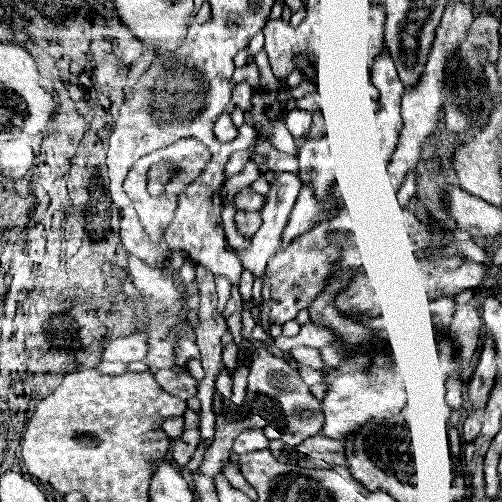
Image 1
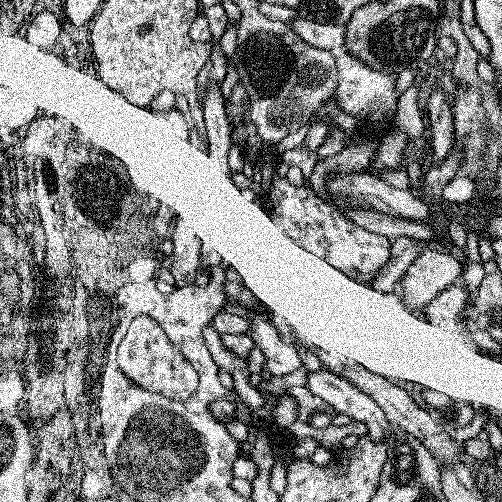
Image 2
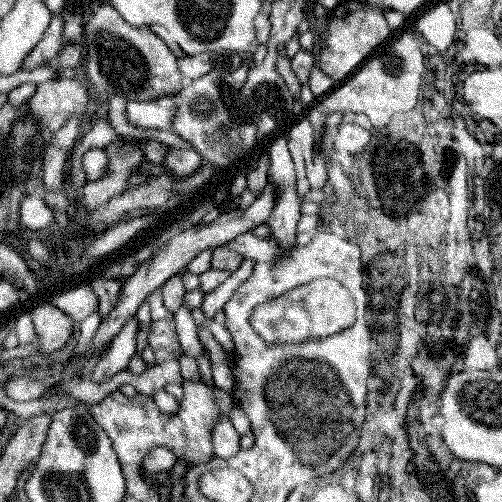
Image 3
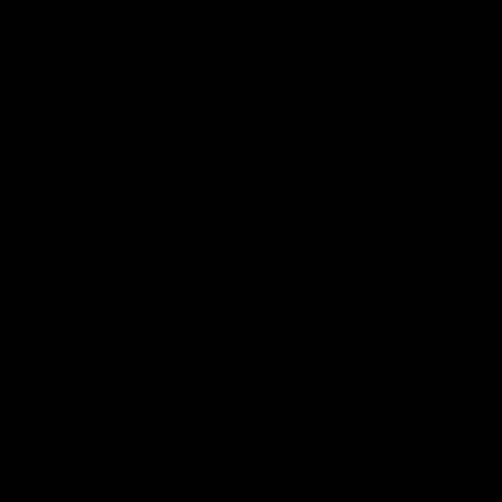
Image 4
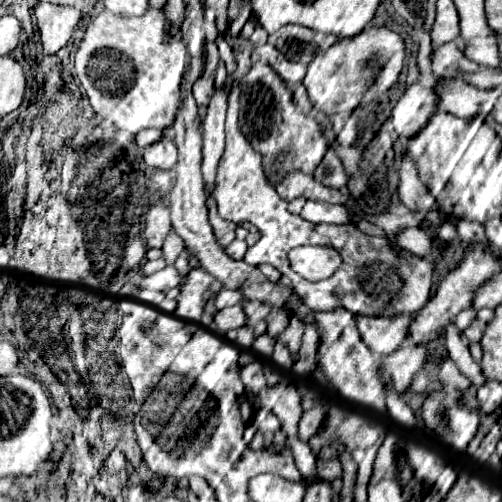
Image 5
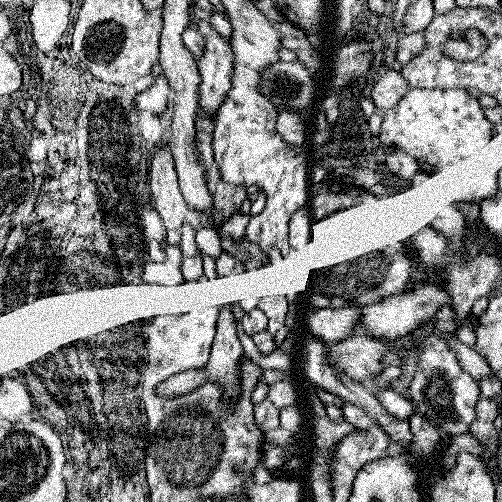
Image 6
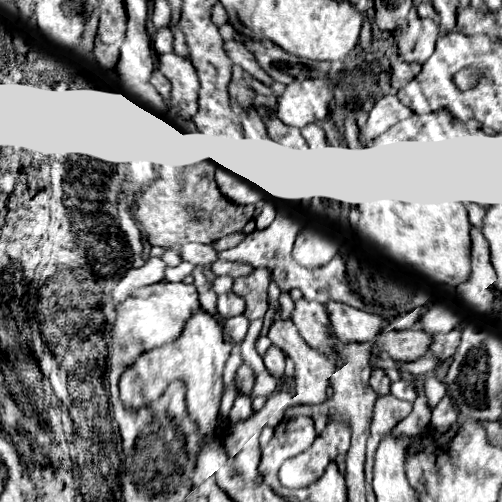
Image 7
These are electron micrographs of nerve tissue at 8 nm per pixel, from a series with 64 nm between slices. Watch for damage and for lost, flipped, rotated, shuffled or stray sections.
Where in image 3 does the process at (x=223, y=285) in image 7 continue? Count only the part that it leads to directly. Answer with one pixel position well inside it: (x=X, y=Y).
(x=305, y=411)

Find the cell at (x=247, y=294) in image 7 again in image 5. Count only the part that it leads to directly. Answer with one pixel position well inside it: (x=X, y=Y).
(x=257, y=311)

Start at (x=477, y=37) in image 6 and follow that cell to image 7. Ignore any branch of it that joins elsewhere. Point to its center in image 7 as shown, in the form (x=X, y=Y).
(x=467, y=77)

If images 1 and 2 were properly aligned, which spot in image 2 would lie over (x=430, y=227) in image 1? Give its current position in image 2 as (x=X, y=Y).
(x=394, y=257)

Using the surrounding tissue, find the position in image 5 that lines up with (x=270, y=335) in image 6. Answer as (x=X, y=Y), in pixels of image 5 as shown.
(x=244, y=335)

